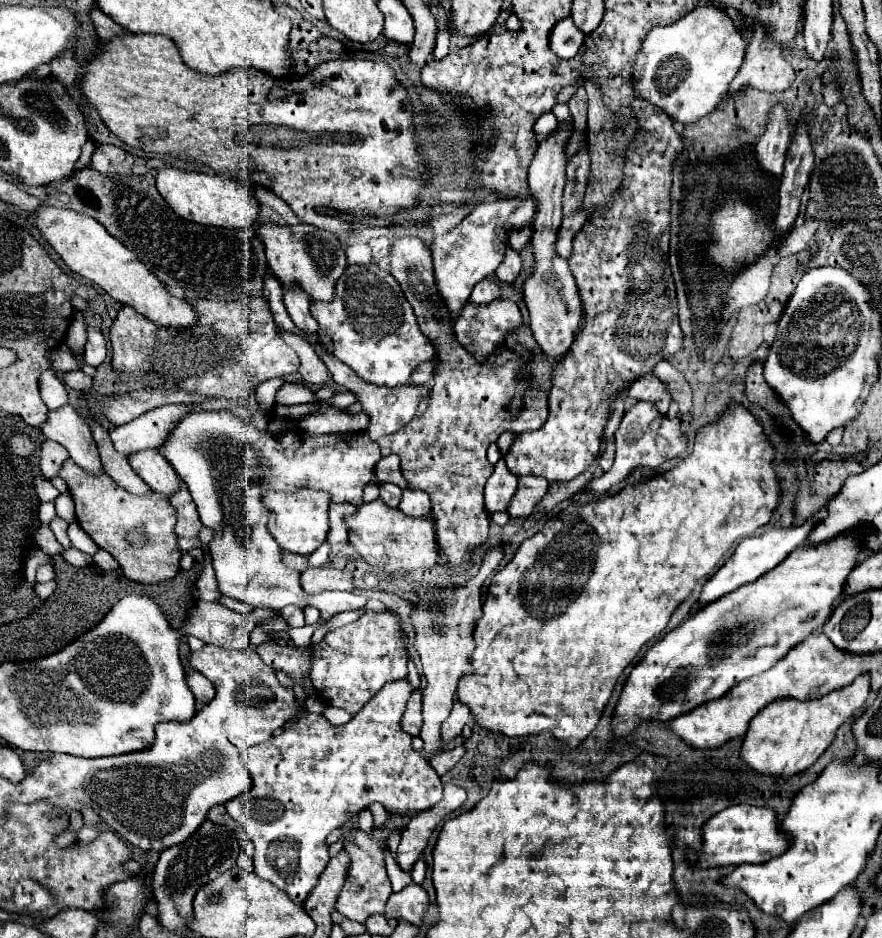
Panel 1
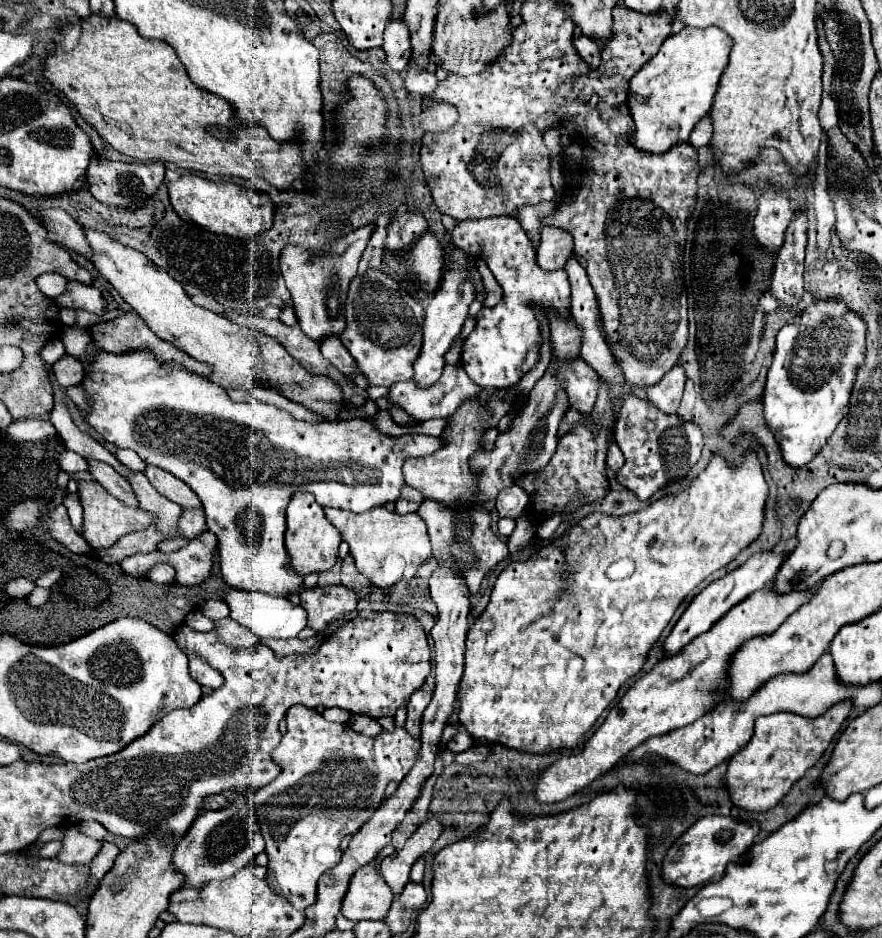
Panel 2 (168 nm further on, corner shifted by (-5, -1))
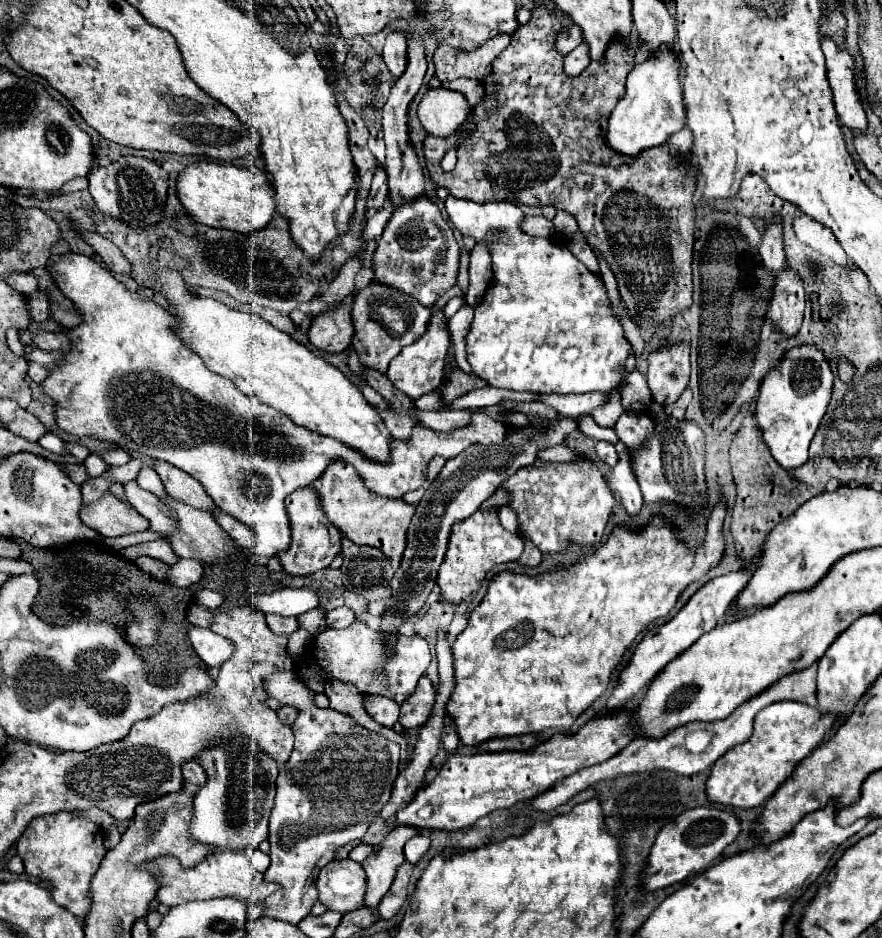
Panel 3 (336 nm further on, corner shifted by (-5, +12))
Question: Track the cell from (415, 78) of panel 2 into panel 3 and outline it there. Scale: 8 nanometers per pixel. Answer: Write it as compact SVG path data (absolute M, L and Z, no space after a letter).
M429 88L419 106L417 116L421 126L433 136L451 136L469 114L467 96L449 88Z

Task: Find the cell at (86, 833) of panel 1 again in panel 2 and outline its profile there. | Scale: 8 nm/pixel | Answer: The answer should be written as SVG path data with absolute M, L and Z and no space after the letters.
M75 827L65 831L61 853L57 853L57 859L67 865L91 865L93 857L99 853L101 841L91 839L77 831Z

